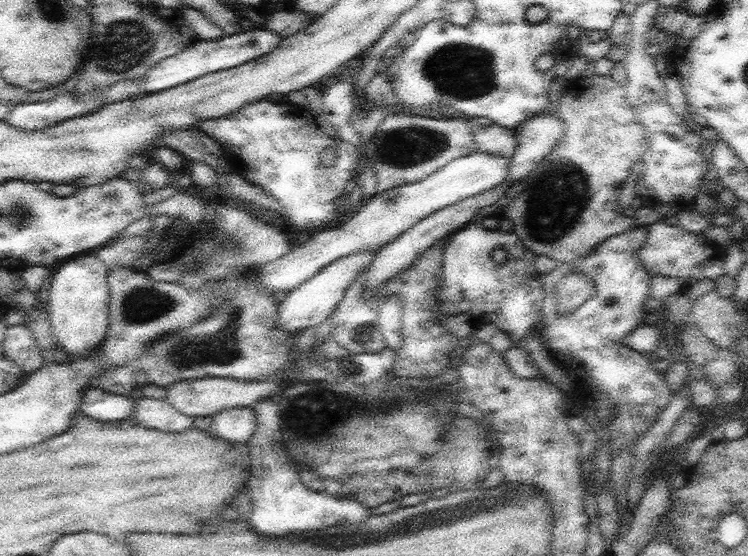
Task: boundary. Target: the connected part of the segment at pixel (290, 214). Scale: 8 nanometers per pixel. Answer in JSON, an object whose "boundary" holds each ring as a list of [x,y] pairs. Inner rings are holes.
{"boundary":[[[269,97],[251,102],[231,115],[200,121],[196,127],[220,145],[223,157],[228,160],[234,173],[242,175],[251,184],[260,186],[283,204],[283,218],[290,228],[309,233],[324,230],[328,222],[337,218],[340,205],[336,200],[344,192],[346,182],[356,179],[363,163],[360,150],[342,139],[330,138],[308,108],[285,98]],[[325,149],[333,149],[337,154],[336,161],[330,168],[323,166],[320,160],[320,154]]]}

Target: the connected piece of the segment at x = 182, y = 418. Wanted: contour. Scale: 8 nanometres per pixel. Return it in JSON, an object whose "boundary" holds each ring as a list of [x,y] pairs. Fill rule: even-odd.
{"boundary":[[[142,397],[136,403],[133,416],[140,424],[158,430],[184,432],[193,427],[193,418],[181,413],[174,405],[163,399]]]}

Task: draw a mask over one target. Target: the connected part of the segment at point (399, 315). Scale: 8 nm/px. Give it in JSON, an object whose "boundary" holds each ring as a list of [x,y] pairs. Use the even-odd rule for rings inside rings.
{"boundary":[[[392,295],[380,302],[378,309],[378,324],[382,329],[386,346],[398,352],[403,342],[403,302],[398,295]]]}

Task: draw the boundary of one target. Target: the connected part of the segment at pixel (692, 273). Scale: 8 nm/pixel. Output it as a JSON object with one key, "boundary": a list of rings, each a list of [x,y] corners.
{"boundary":[[[662,219],[647,226],[646,242],[639,251],[644,268],[651,275],[664,275],[676,277],[682,285],[693,285],[704,279],[716,281],[722,276],[729,266],[726,263],[727,247],[718,245],[700,233],[686,232],[679,225],[670,226]]]}

